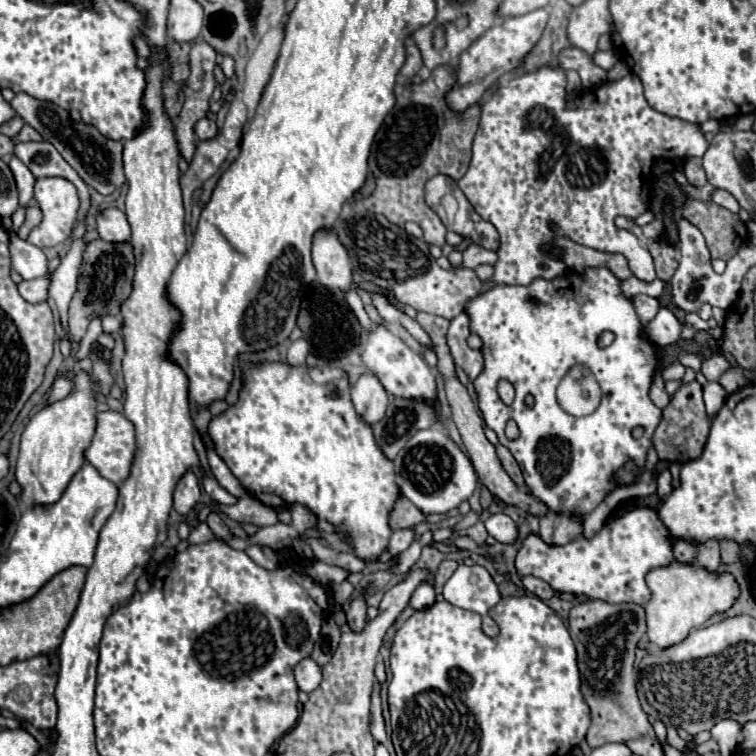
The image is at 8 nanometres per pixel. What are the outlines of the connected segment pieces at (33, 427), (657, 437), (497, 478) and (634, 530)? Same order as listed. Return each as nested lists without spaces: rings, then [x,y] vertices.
[[[79,373],[75,387],[77,389],[63,401],[43,407],[21,435],[21,453],[17,459],[15,477],[21,485],[17,501],[21,501],[25,507],[33,507],[33,503],[57,503],[57,499],[61,499],[61,491],[65,491],[69,485],[69,479],[73,479],[73,475],[85,463],[83,451],[89,447],[95,431],[93,381],[87,373]]]
[[[699,381],[683,383],[673,395],[669,405],[663,409],[661,423],[657,425],[653,433],[653,447],[657,451],[657,457],[661,461],[677,461],[677,463],[687,463],[689,459],[699,459],[701,451],[705,449],[705,439],[709,437],[709,419],[705,413],[705,403],[703,403],[703,387]]]
[[[417,313],[417,323],[425,329],[425,333],[431,337],[431,343],[433,343],[433,351],[437,353],[437,375],[443,377],[445,381],[445,397],[447,397],[447,403],[451,407],[451,413],[453,413],[453,421],[461,433],[461,439],[467,447],[467,451],[471,453],[471,461],[473,461],[473,467],[481,479],[481,483],[493,493],[497,495],[501,501],[505,501],[507,505],[519,505],[523,507],[525,511],[529,513],[535,513],[535,515],[545,515],[547,513],[547,507],[545,503],[533,499],[533,497],[527,497],[523,491],[517,489],[517,485],[511,481],[511,477],[505,473],[505,469],[501,467],[497,455],[495,455],[495,447],[489,443],[489,439],[485,437],[483,433],[483,419],[473,403],[473,399],[469,397],[465,385],[459,381],[457,373],[455,373],[455,365],[453,365],[453,357],[451,357],[451,351],[449,351],[449,345],[445,343],[445,335],[447,335],[447,329],[449,329],[449,321],[443,319],[443,317],[435,317],[435,315],[429,315],[429,313]]]
[[[635,507],[621,517],[607,521],[601,531],[589,539],[579,535],[573,543],[549,547],[537,533],[529,533],[517,551],[515,569],[519,577],[533,575],[551,585],[557,593],[577,593],[607,603],[643,605],[651,593],[645,585],[645,573],[651,567],[667,565],[673,559],[671,533],[665,529],[655,509]]]

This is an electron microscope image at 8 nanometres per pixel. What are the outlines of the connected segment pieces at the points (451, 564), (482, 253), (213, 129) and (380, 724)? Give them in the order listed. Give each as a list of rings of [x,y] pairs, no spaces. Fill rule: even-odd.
[[[445,560],[443,561],[435,575],[434,588],[436,588],[436,593],[441,593],[444,584],[448,579],[453,575],[453,573],[458,568],[458,563],[454,560]]]
[[[470,244],[463,251],[463,262],[461,267],[475,269],[477,265],[487,263],[487,265],[495,265],[497,263],[497,253],[495,251],[487,251],[479,245]]]
[[[199,119],[197,123],[195,123],[195,133],[197,133],[197,137],[201,139],[201,141],[205,141],[205,139],[213,139],[215,135],[217,135],[217,123],[215,121],[211,121],[211,119]]]
[[[375,687],[371,697],[371,733],[373,737],[383,743],[385,741],[385,721],[383,721],[383,709],[381,709],[381,689]]]

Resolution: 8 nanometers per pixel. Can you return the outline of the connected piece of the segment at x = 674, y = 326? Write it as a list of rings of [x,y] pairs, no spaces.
[[[665,307],[659,309],[657,317],[649,323],[649,339],[655,343],[655,345],[671,345],[675,343],[681,333],[679,333],[679,319]]]

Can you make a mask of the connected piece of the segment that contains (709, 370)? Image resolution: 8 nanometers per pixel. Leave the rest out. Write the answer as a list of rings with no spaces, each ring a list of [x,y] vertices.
[[[713,355],[713,357],[709,357],[707,361],[703,361],[703,375],[707,377],[707,381],[719,381],[721,375],[731,369],[731,365],[729,365],[727,359],[717,361],[717,357],[723,359],[721,355]]]

